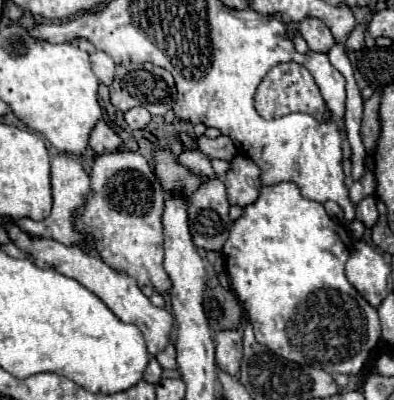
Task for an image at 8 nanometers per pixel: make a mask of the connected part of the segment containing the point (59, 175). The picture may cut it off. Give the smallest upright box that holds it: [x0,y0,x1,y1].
[16,155,90,245]

